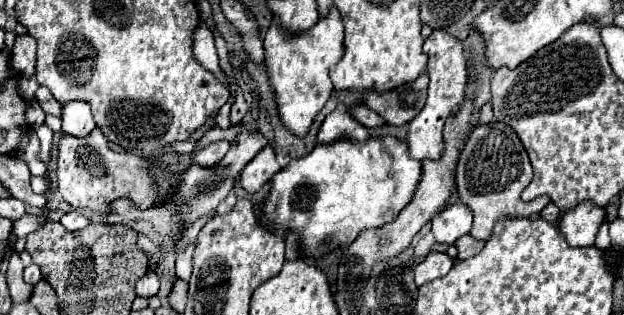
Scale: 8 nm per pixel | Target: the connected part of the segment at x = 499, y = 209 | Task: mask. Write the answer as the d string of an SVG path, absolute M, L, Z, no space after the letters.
M505 122L477 124L459 156L457 166L459 198L463 204L471 208L475 216L469 234L477 240L489 240L497 220L529 218L531 214L541 212L549 204L549 198L535 198L531 202L523 202L519 198L519 194L531 182L531 178L533 168L515 130Z

